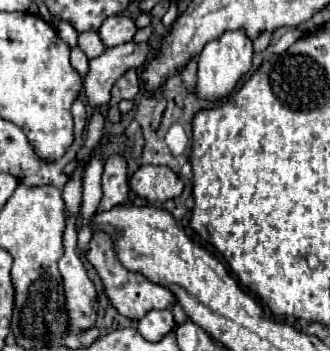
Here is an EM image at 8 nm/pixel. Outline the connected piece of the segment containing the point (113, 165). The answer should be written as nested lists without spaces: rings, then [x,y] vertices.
[[[114,154],[106,160],[104,174],[102,174],[102,200],[96,212],[108,212],[114,206],[128,206],[132,204],[128,194],[128,162],[126,156]]]

